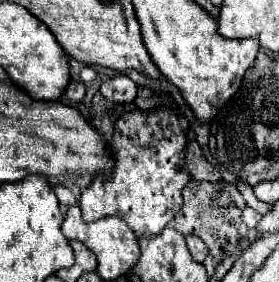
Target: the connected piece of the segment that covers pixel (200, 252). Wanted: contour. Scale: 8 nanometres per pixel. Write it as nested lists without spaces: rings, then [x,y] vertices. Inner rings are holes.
[[[188,236],[186,238],[186,244],[188,244],[188,250],[190,250],[192,258],[196,262],[204,262],[204,258],[208,256],[208,246],[198,236]]]

